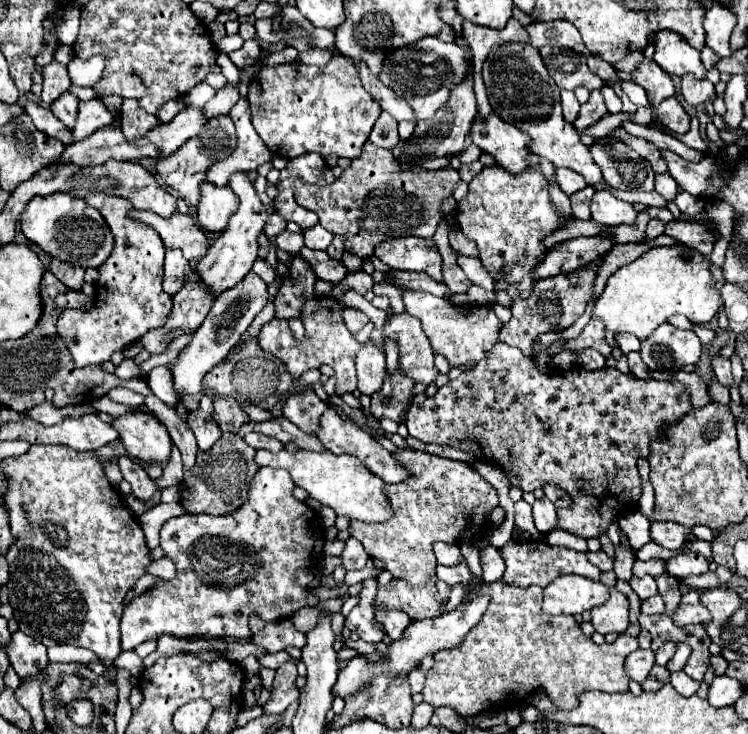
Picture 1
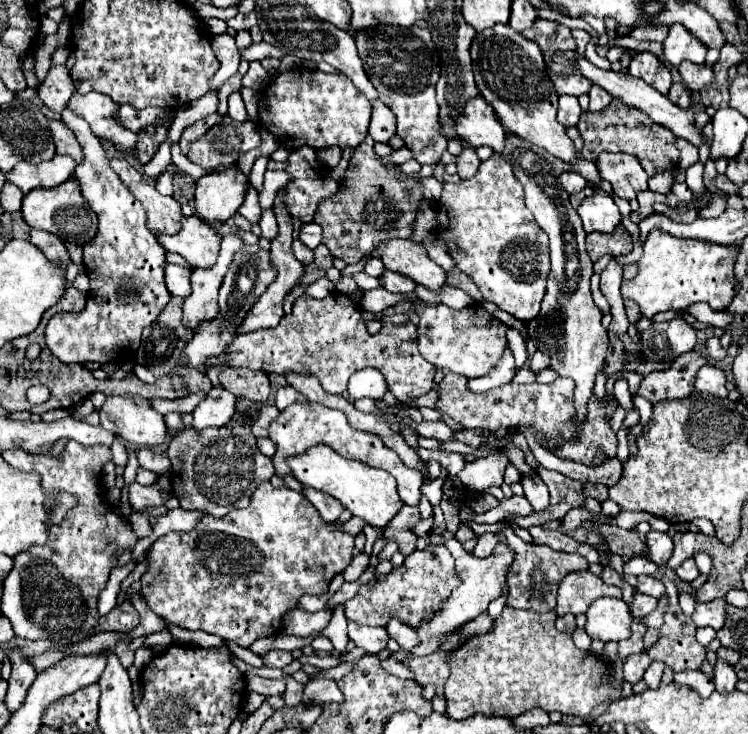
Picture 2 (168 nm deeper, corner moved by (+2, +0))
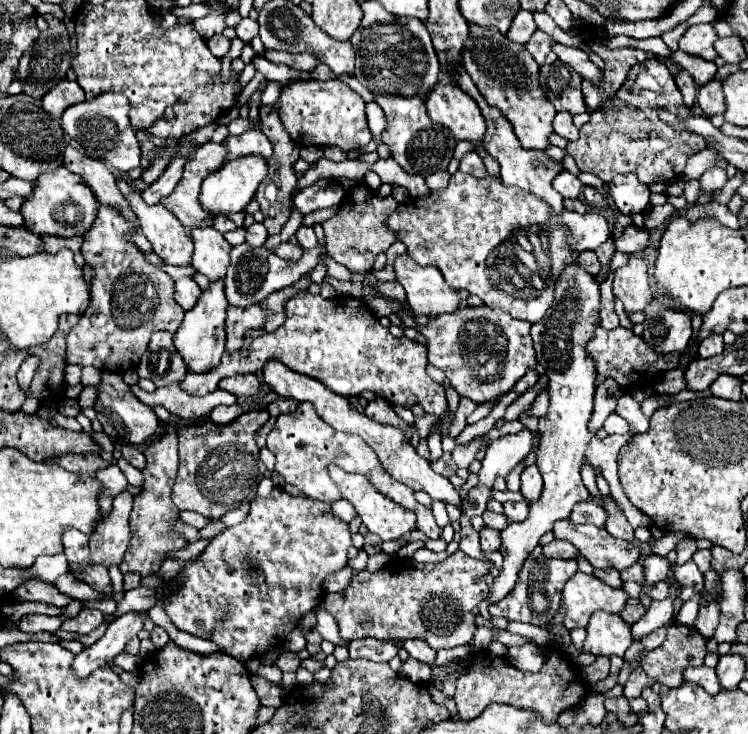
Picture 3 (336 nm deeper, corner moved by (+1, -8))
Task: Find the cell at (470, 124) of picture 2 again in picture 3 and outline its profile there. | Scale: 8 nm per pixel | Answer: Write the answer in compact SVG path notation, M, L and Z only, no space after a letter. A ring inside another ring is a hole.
M436 84L432 92L428 92L426 110L432 122L446 126L456 140L480 142L486 132L484 116L480 114L478 104L462 92L456 84Z

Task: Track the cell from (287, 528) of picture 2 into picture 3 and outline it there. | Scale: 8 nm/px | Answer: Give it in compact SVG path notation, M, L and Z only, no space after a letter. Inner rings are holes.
M274 488L268 498L252 500L248 518L220 532L200 558L186 566L182 572L186 576L184 586L176 596L172 596L166 612L178 630L190 632L198 638L210 636L224 652L246 662L254 656L266 654L268 650L284 646L286 636L300 626L302 616L322 602L324 576L346 566L350 546L352 534L348 524L334 516L328 502L302 494L292 496L282 488Z

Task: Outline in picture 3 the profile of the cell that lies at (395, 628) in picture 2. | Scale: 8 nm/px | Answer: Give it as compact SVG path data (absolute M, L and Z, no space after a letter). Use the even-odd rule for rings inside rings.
M404 640L404 648L410 652L412 658L416 658L420 662L434 664L434 660L436 660L436 652L428 644L424 644L424 640Z

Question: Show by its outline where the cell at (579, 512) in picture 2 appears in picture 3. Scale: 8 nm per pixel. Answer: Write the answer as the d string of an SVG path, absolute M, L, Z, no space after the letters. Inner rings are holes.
M586 500L586 502L576 504L576 508L572 510L570 518L576 524L596 524L596 526L604 526L608 514L606 514L604 508L596 506L592 500Z

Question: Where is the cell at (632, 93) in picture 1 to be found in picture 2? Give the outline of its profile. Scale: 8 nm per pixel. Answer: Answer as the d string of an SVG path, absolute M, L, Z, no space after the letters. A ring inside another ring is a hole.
M577 58L577 62L579 62L579 70L583 72L583 76L587 76L593 84L597 84L597 86L601 86L601 88L605 88L611 96L615 96L615 98L621 98L627 106L631 106L631 108L637 108L637 110L641 110L641 112L645 112L653 122L657 122L657 124L661 124L661 126L665 126L665 128L669 128L675 136L681 136L681 138L685 138L685 140L689 140L691 144L695 144L695 146L699 146L701 142L703 142L703 132L697 132L697 130L693 130L691 126L693 126L693 110L689 108L689 110L681 110L681 108L677 108L667 96L663 96L661 92L657 92L655 88L651 88L649 84L645 84L643 80L639 80L639 78L633 78L633 76L629 76L627 72L613 72L613 70L599 70L597 66L593 66L589 60L585 60L585 58Z

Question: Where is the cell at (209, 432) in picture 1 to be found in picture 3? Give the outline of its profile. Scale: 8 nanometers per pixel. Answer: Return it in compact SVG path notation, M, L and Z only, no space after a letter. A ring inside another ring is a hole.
M232 404L232 406L220 406L220 408L214 408L212 410L212 420L216 424L228 424L232 420L236 420L238 416L244 414L244 408L240 404Z

